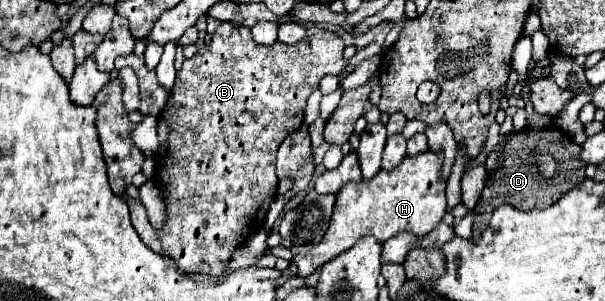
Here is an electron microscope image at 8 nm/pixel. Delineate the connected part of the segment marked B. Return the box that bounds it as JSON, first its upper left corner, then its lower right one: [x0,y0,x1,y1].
[155,23,349,275]

